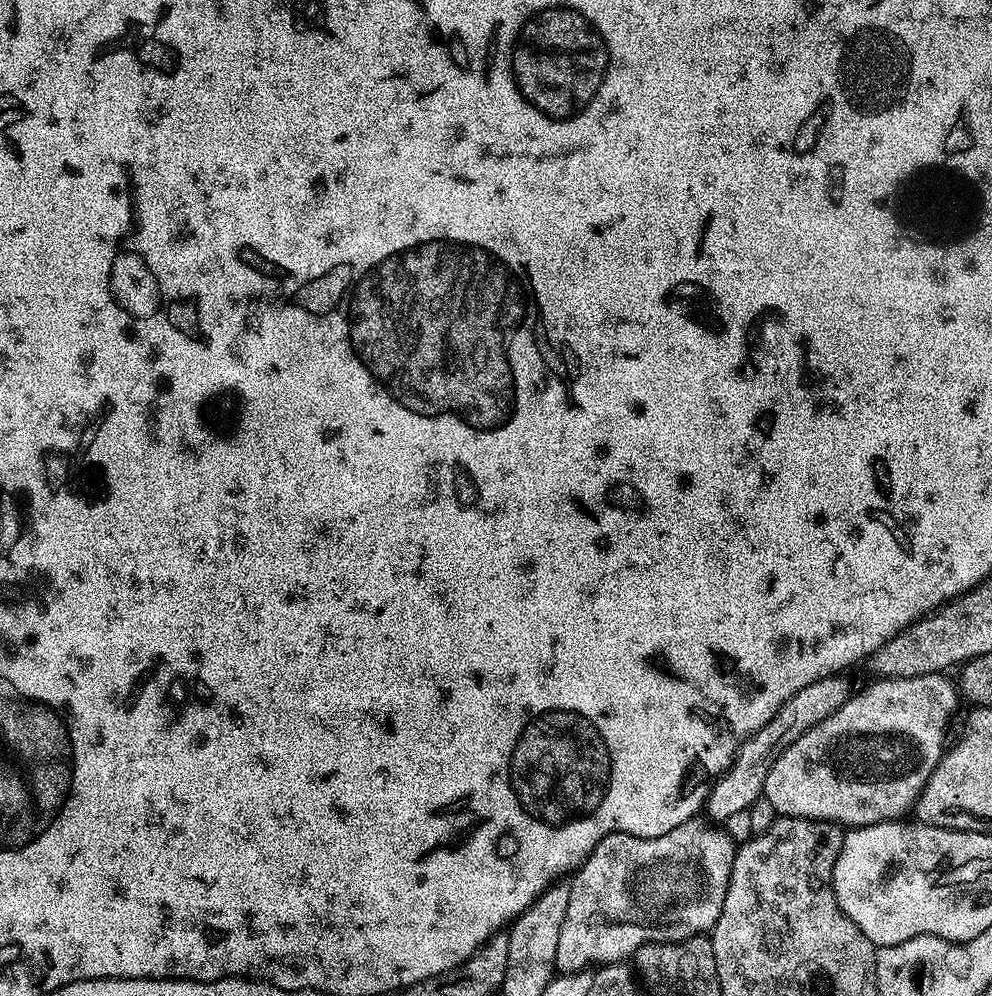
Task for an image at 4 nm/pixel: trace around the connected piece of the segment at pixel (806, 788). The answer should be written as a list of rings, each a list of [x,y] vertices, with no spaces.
[[[939,672],[914,678],[876,678],[878,680],[874,681],[865,692],[857,691],[852,695],[846,702],[846,706],[842,706],[842,710],[834,710],[834,714],[830,714],[830,718],[826,718],[822,722],[818,722],[818,726],[806,730],[806,734],[802,734],[802,738],[798,738],[798,742],[786,746],[786,750],[782,750],[770,766],[770,774],[766,774],[766,786],[764,787],[763,796],[770,802],[770,806],[774,806],[777,817],[797,816],[807,820],[828,820],[832,824],[848,828],[861,828],[867,824],[880,824],[883,820],[899,820],[907,817],[907,812],[909,815],[913,811],[916,799],[922,794],[930,774],[945,754],[946,745],[949,743],[948,723],[951,722],[956,707],[962,704],[957,685],[953,681],[951,684],[947,680],[948,678],[947,675]]]

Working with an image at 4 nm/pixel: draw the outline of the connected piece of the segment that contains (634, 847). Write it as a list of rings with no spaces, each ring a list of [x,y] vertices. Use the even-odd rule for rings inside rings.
[[[693,818],[682,822],[682,826],[674,826],[666,834],[658,834],[658,838],[638,838],[628,832],[611,832],[606,838],[594,846],[594,850],[576,869],[571,877],[570,902],[566,906],[566,918],[562,918],[562,934],[558,934],[558,954],[556,955],[555,971],[560,974],[582,972],[593,966],[603,966],[624,962],[644,944],[677,944],[680,940],[689,940],[692,936],[703,936],[711,933],[712,927],[718,922],[718,914],[722,914],[722,902],[726,902],[726,890],[730,882],[730,874],[736,857],[737,842],[732,839],[723,827],[715,828],[707,819]]]

